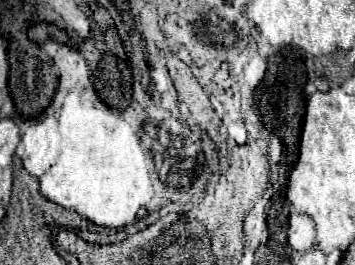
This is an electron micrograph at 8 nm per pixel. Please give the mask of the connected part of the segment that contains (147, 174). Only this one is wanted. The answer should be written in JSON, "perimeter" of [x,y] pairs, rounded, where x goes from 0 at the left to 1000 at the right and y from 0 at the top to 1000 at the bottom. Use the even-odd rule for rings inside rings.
{"perimeter":[[[169,181],[169,196],[152,204],[158,211],[141,219],[169,264],[169,317],[158,347],[163,370],[180,370],[169,438],[163,460],[107,460],[135,468],[124,475],[118,521],[68,513],[56,528],[56,604],[85,657],[113,664],[118,740],[158,762],[155,792],[130,796],[130,838],[146,872],[149,857],[208,864],[208,815],[175,815],[175,845],[158,845],[158,830],[135,830],[158,823],[152,808],[163,808],[163,792],[175,785],[220,800],[214,860],[231,830],[254,830],[276,853],[344,860],[366,845],[383,823],[389,792],[411,777],[434,740],[434,604],[423,566],[406,558],[394,460],[366,460],[349,423],[304,408],[282,385],[276,362],[265,362],[265,347],[254,347],[254,272],[242,272],[242,226],[214,189]],[[163,491],[175,513],[175,574],[163,566]]]}

